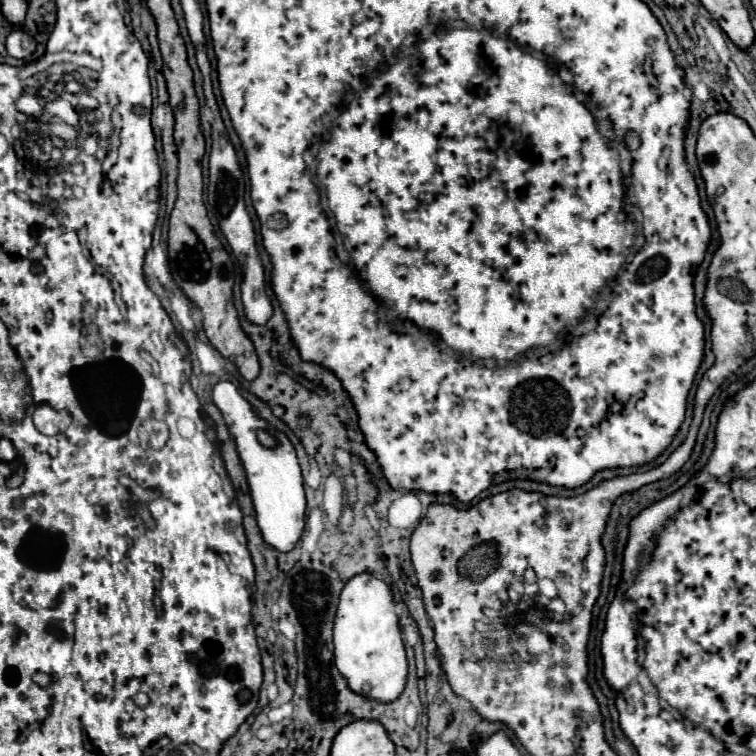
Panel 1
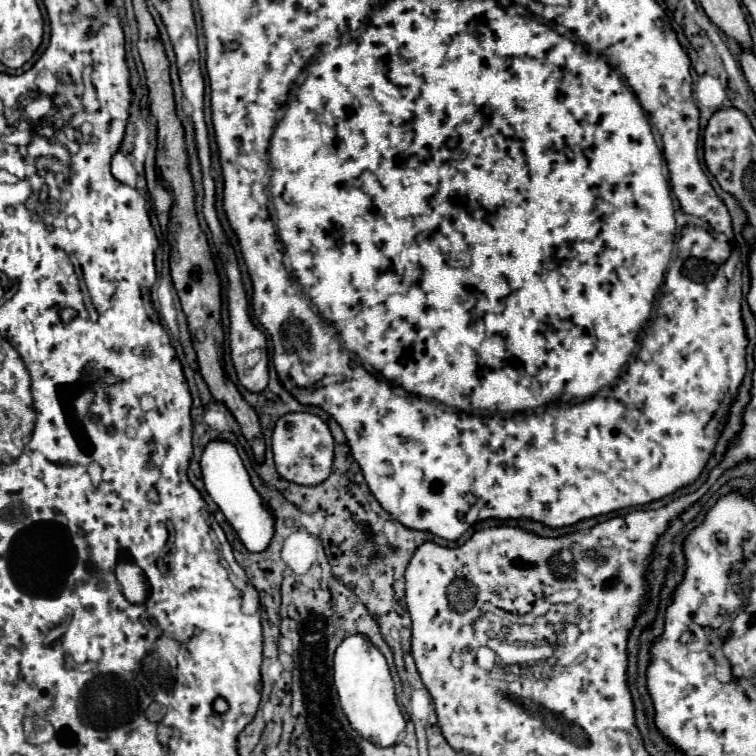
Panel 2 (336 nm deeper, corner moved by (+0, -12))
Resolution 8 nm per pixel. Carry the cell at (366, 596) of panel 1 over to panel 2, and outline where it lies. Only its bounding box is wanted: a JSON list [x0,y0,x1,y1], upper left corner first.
[333,636,405,748]

